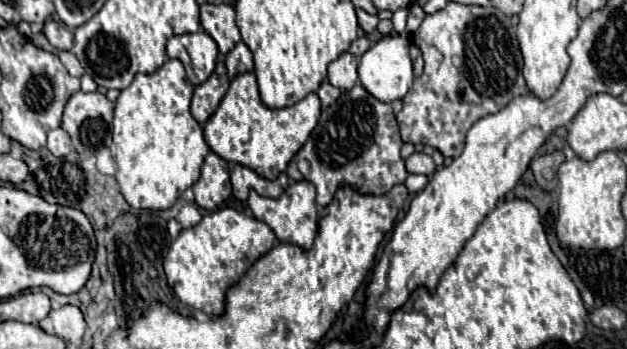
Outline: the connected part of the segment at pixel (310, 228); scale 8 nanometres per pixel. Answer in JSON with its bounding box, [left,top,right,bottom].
[247,180,319,250]

